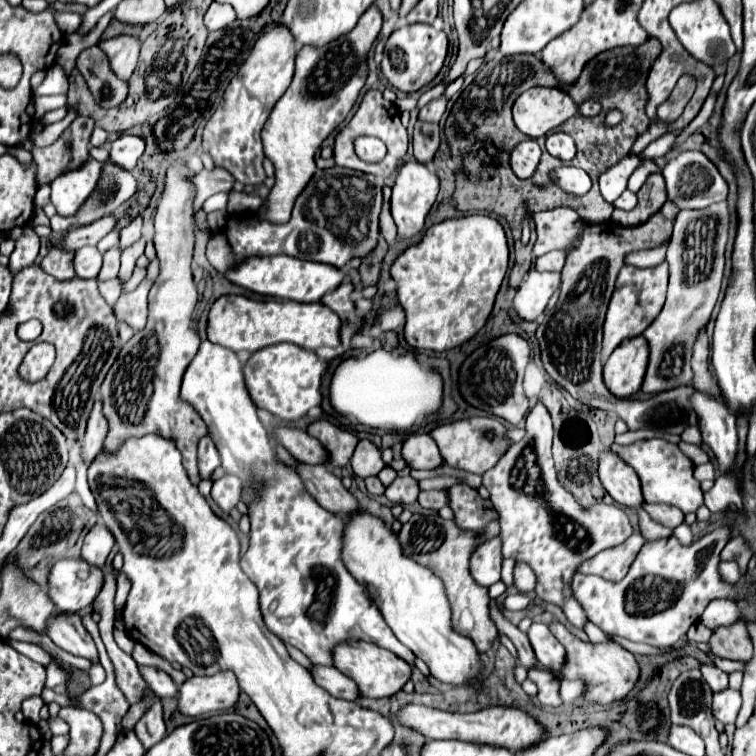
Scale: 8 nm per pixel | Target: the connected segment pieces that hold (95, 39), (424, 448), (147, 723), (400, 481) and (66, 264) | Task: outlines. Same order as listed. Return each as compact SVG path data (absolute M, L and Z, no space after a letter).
M113 11L107 13L107 15L103 15L103 17L97 21L97 25L95 25L87 35L79 35L79 33L75 35L75 33L73 33L73 35L67 35L67 37L65 37L63 47L59 49L59 55L57 55L57 63L63 67L63 71L65 71L67 77L71 75L79 53L85 51L87 47L99 43L101 33L105 31L105 27L107 27L107 23L111 21L111 17L113 17Z
M409 435L403 443L403 459L411 469L435 469L443 463L437 443L427 435Z
M145 687L141 701L151 699L151 697L155 699L153 705L143 713L143 717L135 725L135 733L141 739L141 743L143 743L145 749L151 749L155 743L159 743L167 735L167 727L165 727L165 721L163 721L161 699L149 687Z
M407 475L407 477L397 477L397 479L385 489L385 497L387 497L391 503L399 503L399 505L415 503L415 501L417 501L417 495L419 495L417 481L411 479L409 475Z
M55 247L55 249L51 249L43 257L41 267L43 267L45 273L53 275L59 281L73 279L75 277L75 271L73 271L73 251L65 251L65 249Z

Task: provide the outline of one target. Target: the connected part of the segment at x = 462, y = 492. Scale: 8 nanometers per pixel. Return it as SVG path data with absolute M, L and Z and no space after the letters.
M455 485L449 489L451 509L455 511L455 523L461 529L469 529L473 533L481 533L491 519L497 519L497 511L493 503L483 499L469 485Z

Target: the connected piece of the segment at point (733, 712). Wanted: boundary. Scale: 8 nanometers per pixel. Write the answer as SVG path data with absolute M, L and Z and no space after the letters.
M725 689L713 695L713 715L723 723L735 723L741 707L741 693Z

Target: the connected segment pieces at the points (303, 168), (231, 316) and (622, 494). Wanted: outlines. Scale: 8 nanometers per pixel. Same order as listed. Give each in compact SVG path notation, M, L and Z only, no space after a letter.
M371 5L359 19L353 31L339 35L323 47L305 45L297 53L295 75L285 91L285 95L275 103L263 131L265 155L275 163L275 187L269 193L269 203L263 213L265 219L275 223L285 223L291 217L291 203L295 195L303 191L307 179L315 173L315 153L321 143L347 119L349 111L355 107L359 93L367 81L367 53L381 31L383 15L377 5Z
M223 295L213 303L213 307L207 315L207 339L211 343L219 343L223 347L233 349L235 353L239 353L239 351L255 353L267 345L275 345L275 343L283 343L283 341L313 351L321 345L329 345L329 347L339 345L339 317L329 307L323 307L321 303L297 303L297 301L274 300L273 298L256 301L241 297L241 295Z
M603 451L599 455L599 479L607 493L621 505L641 507L643 495L639 477L633 467L629 467L617 453Z

